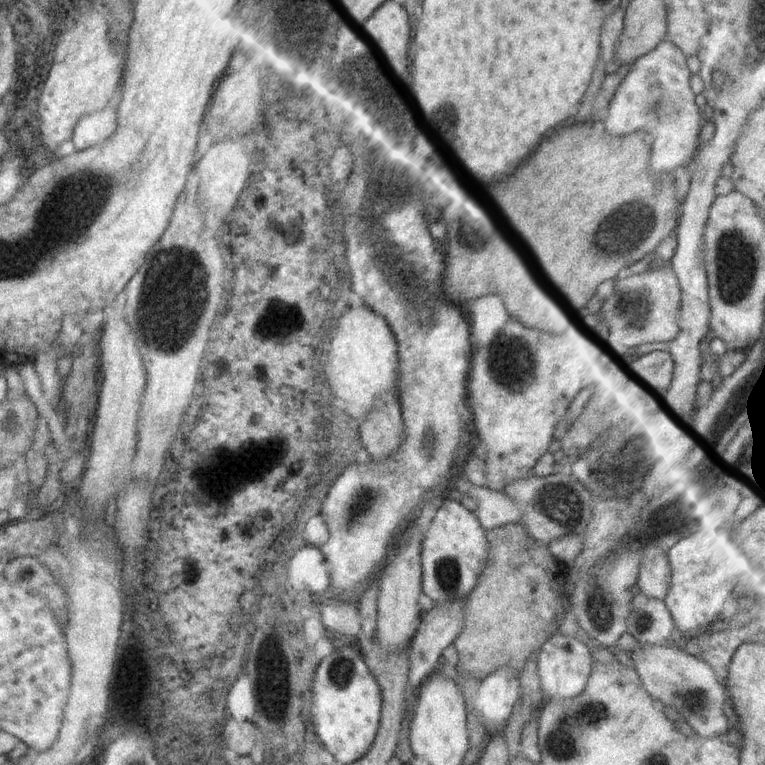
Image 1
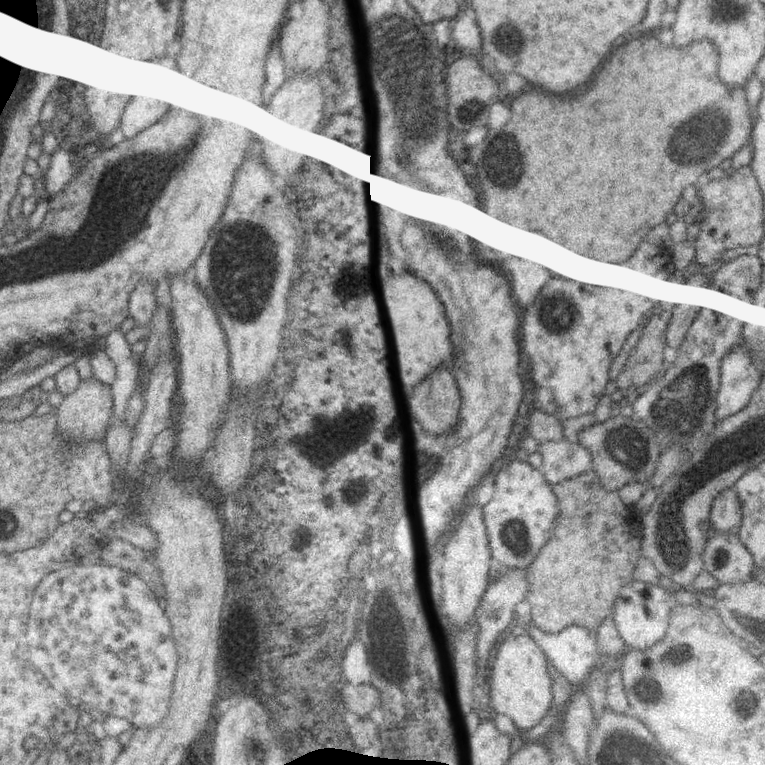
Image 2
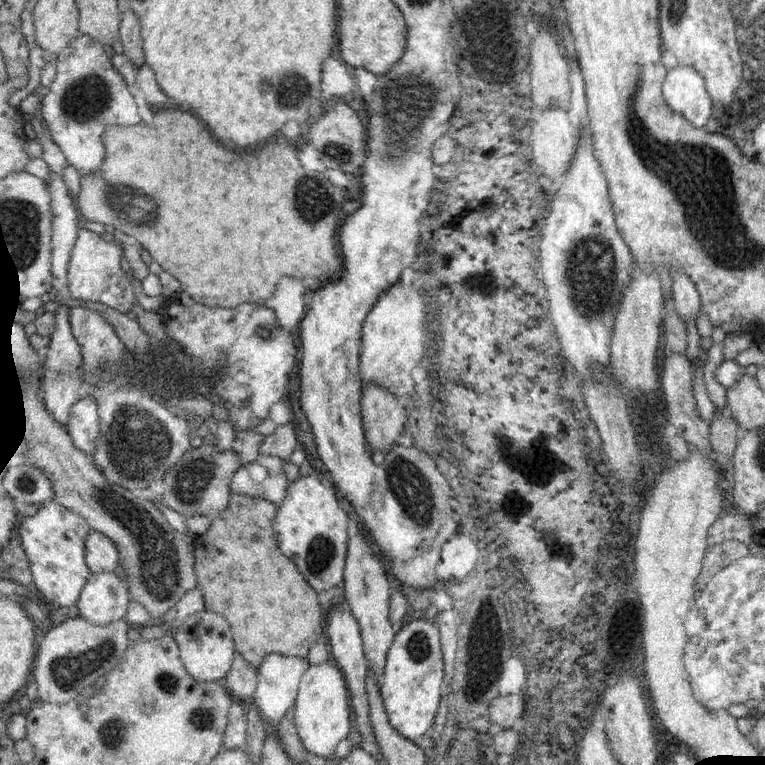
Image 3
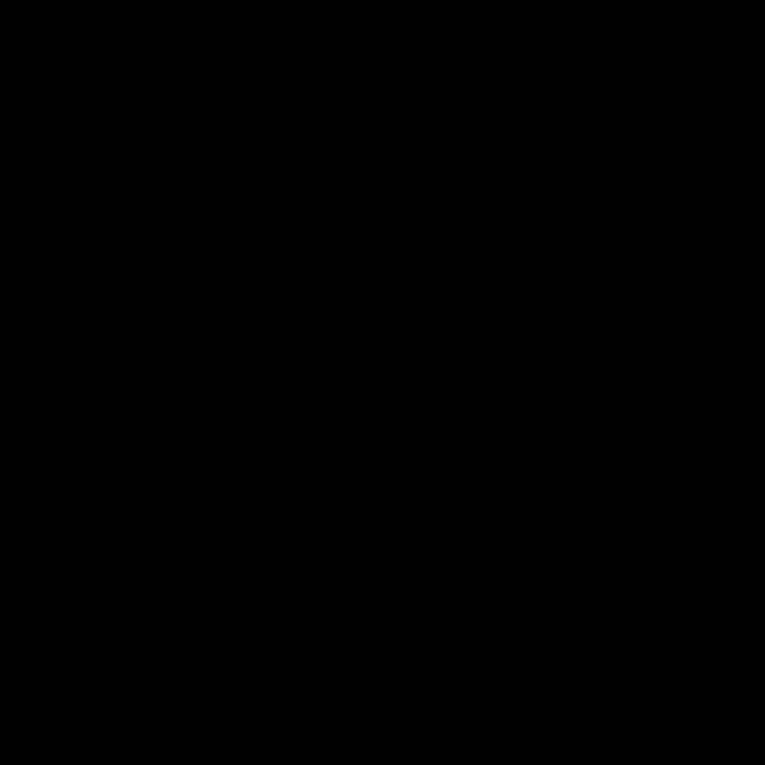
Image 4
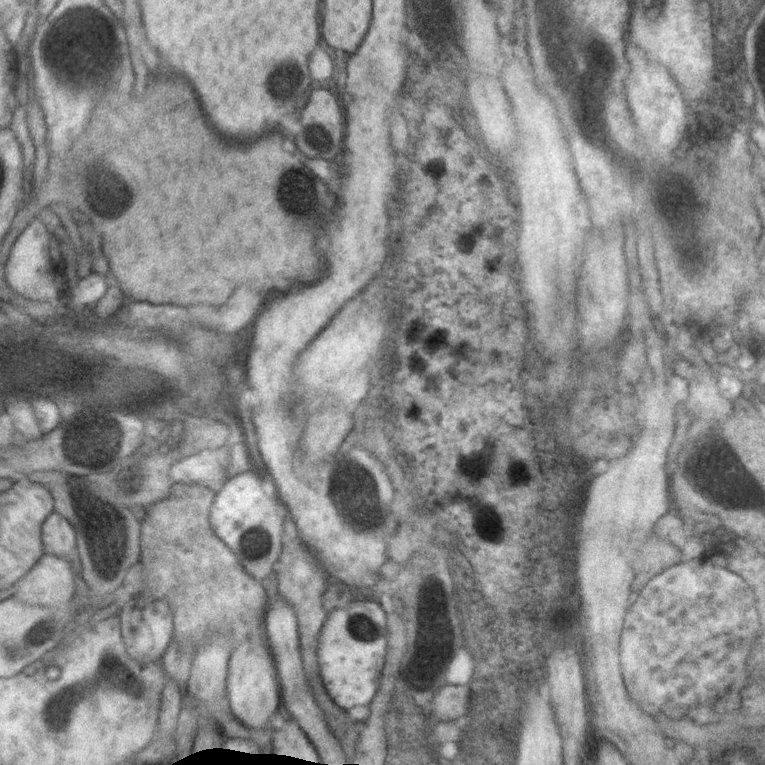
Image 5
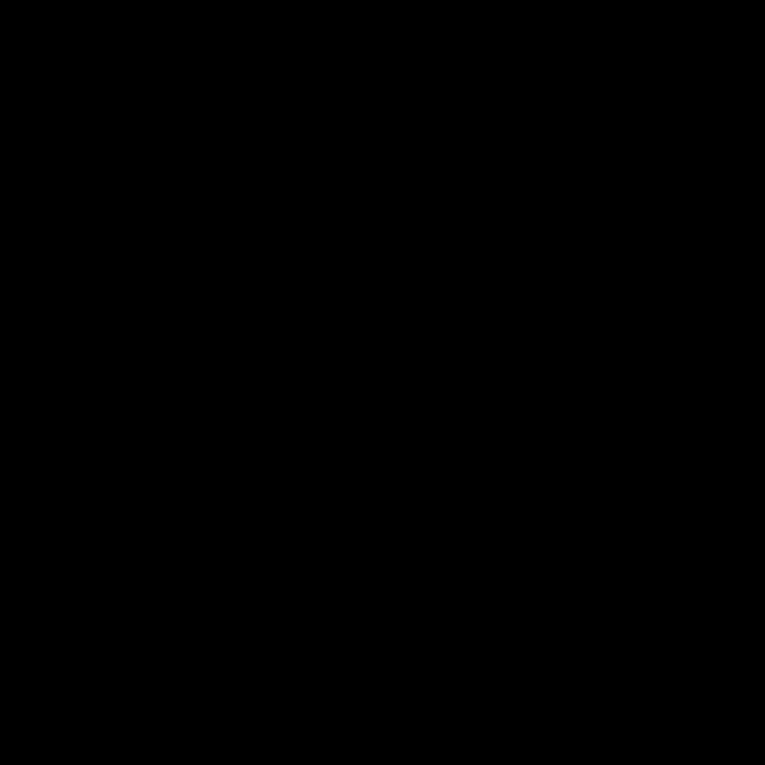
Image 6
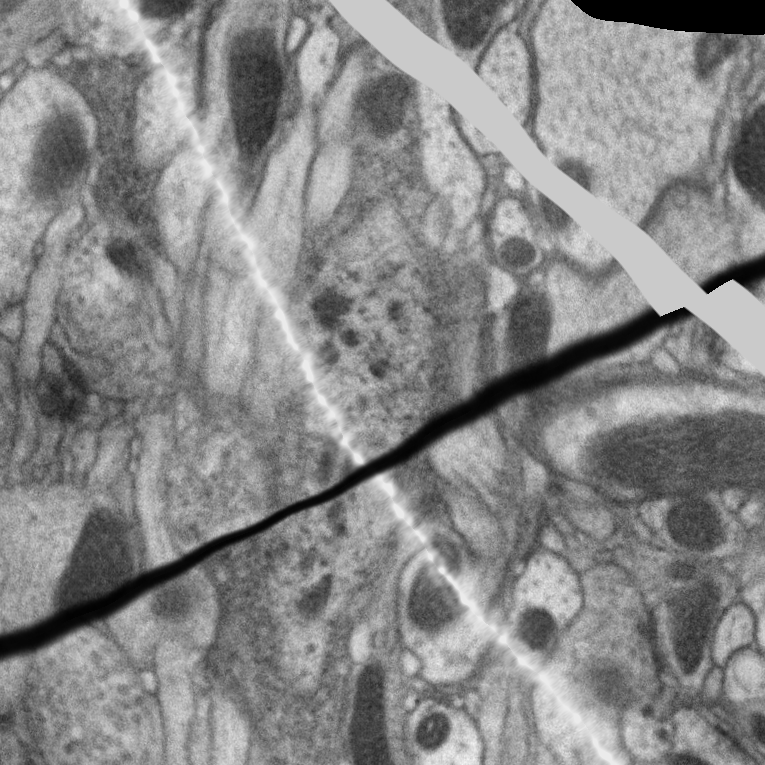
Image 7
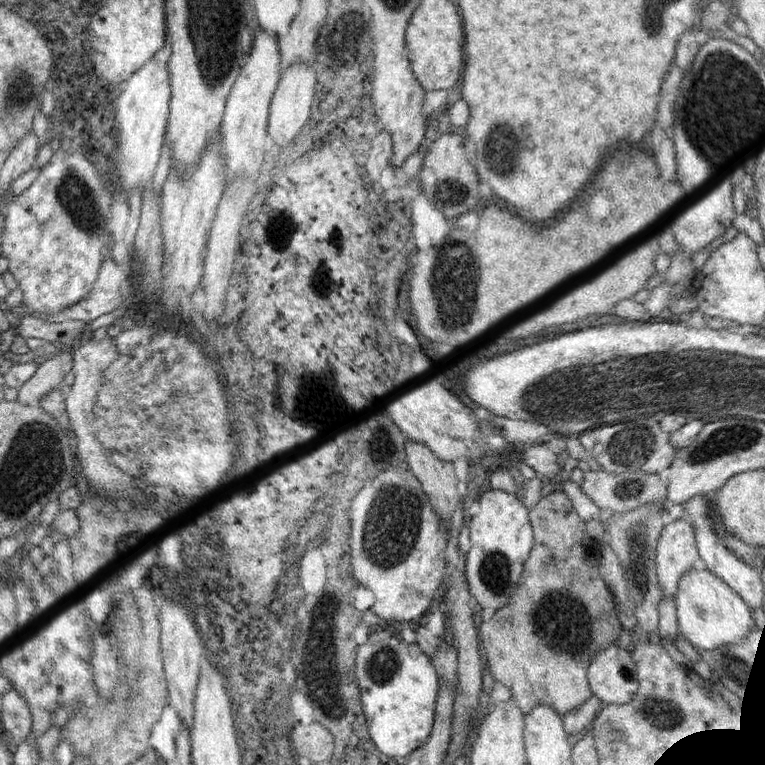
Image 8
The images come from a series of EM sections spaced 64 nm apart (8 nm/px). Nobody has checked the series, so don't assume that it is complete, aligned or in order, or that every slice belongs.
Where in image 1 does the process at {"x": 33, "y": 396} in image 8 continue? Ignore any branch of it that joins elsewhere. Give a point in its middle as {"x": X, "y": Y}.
{"x": 6, "y": 438}

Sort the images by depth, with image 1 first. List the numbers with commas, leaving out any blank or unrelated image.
1, 2, 3, 5, 7, 8

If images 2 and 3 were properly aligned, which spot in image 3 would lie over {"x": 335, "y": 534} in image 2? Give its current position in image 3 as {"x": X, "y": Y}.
{"x": 536, "y": 551}

